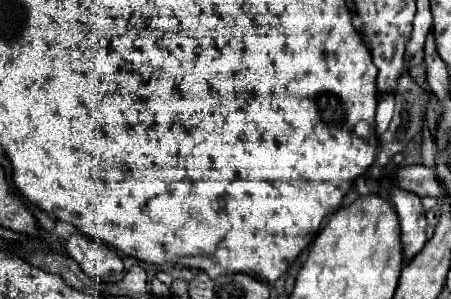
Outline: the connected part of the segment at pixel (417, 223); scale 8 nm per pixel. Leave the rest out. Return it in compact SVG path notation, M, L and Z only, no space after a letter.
M394 189L390 199L398 211L402 223L402 245L406 261L412 259L426 243L426 217L422 209L422 201L416 193Z

